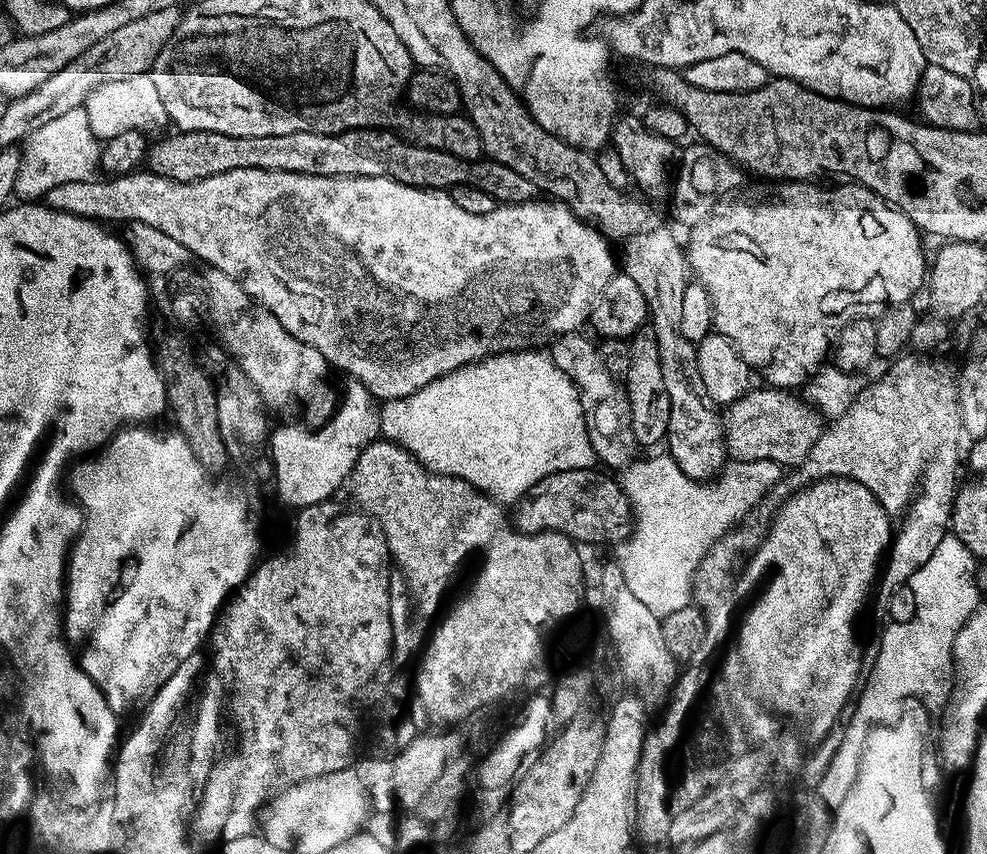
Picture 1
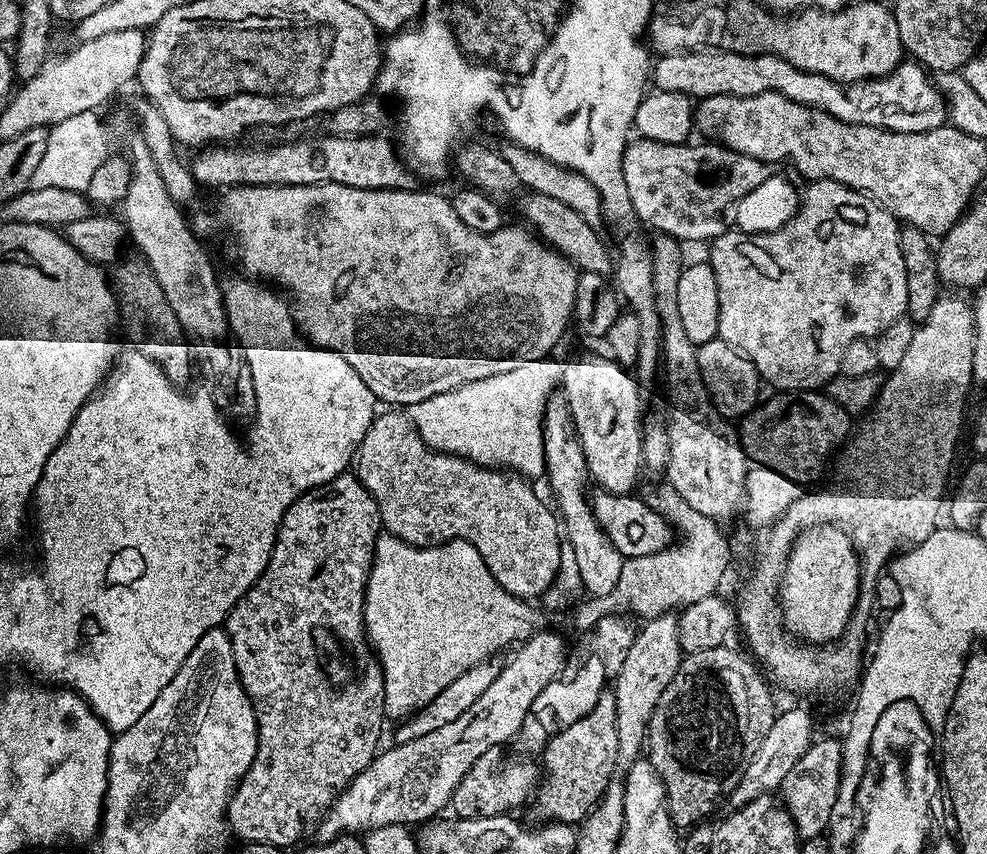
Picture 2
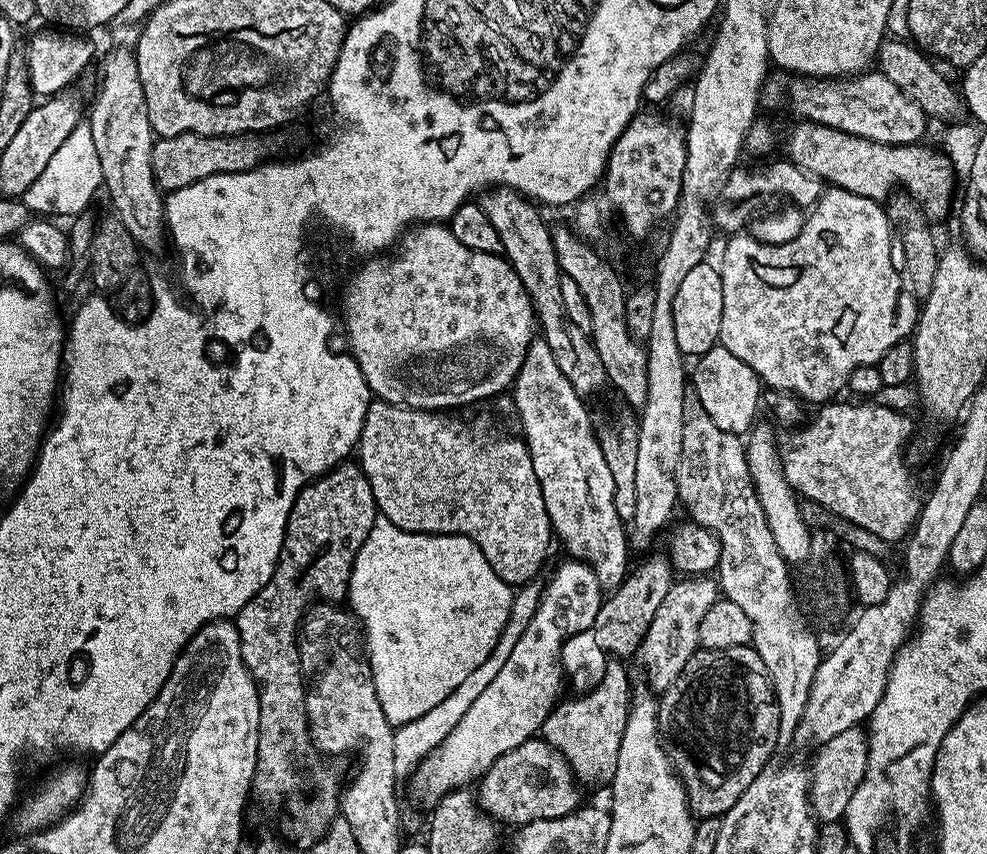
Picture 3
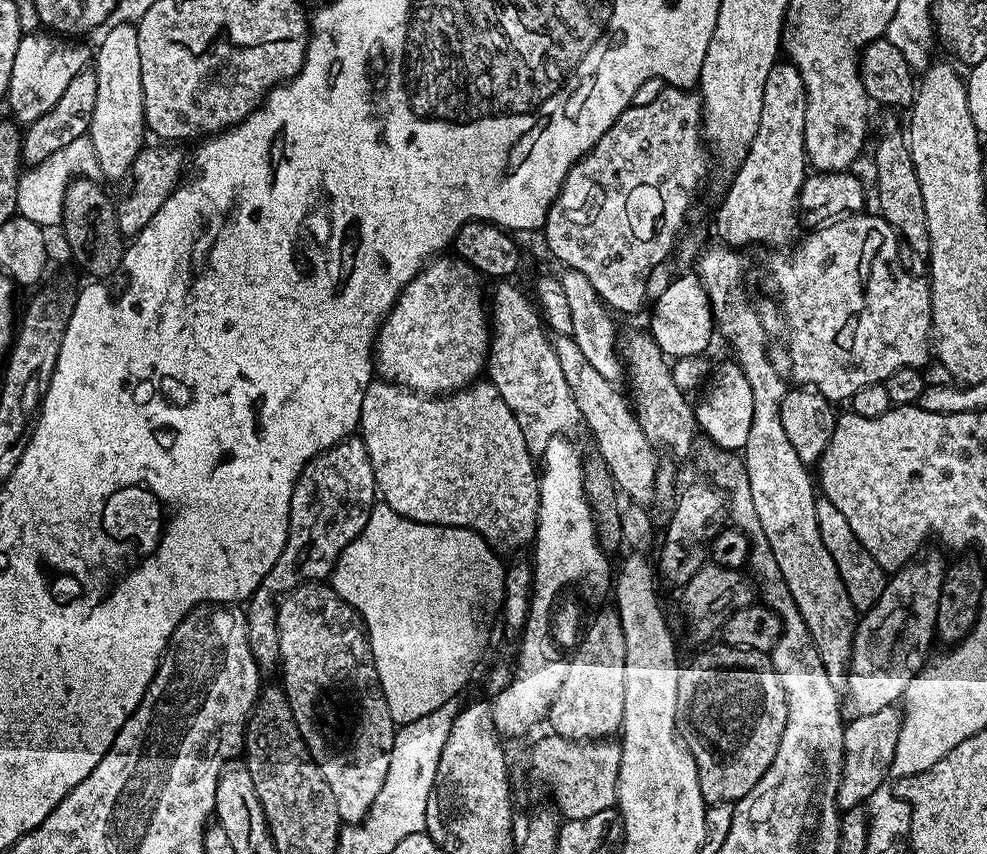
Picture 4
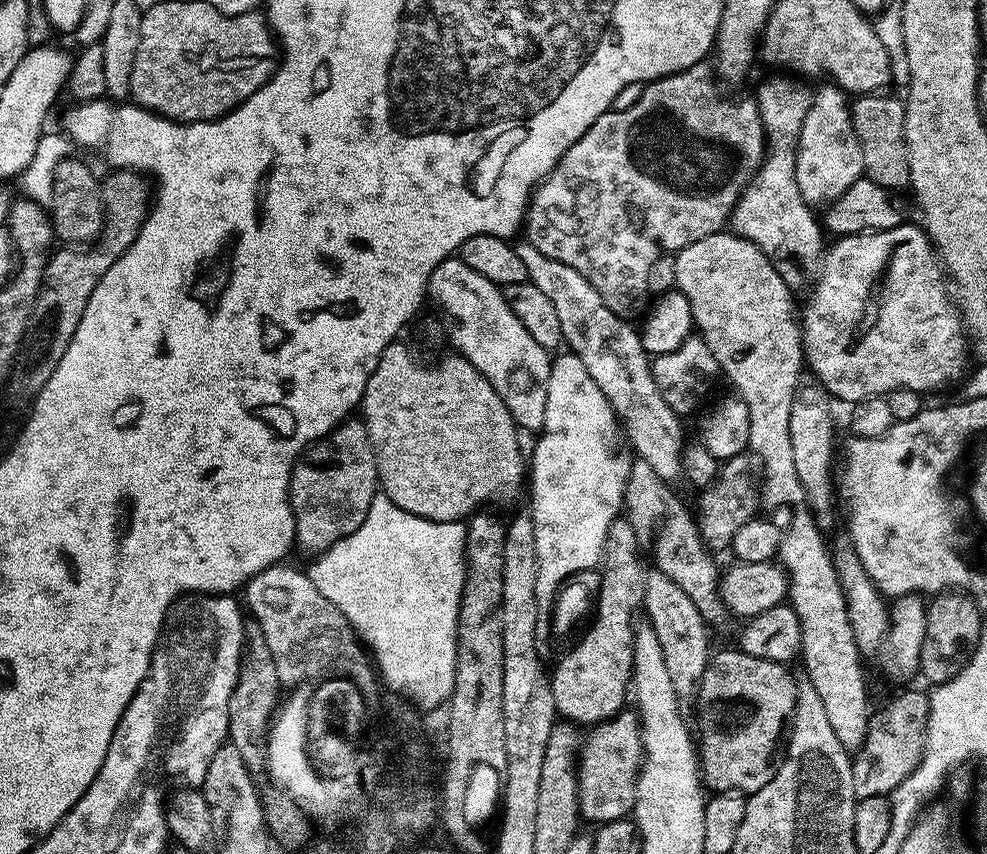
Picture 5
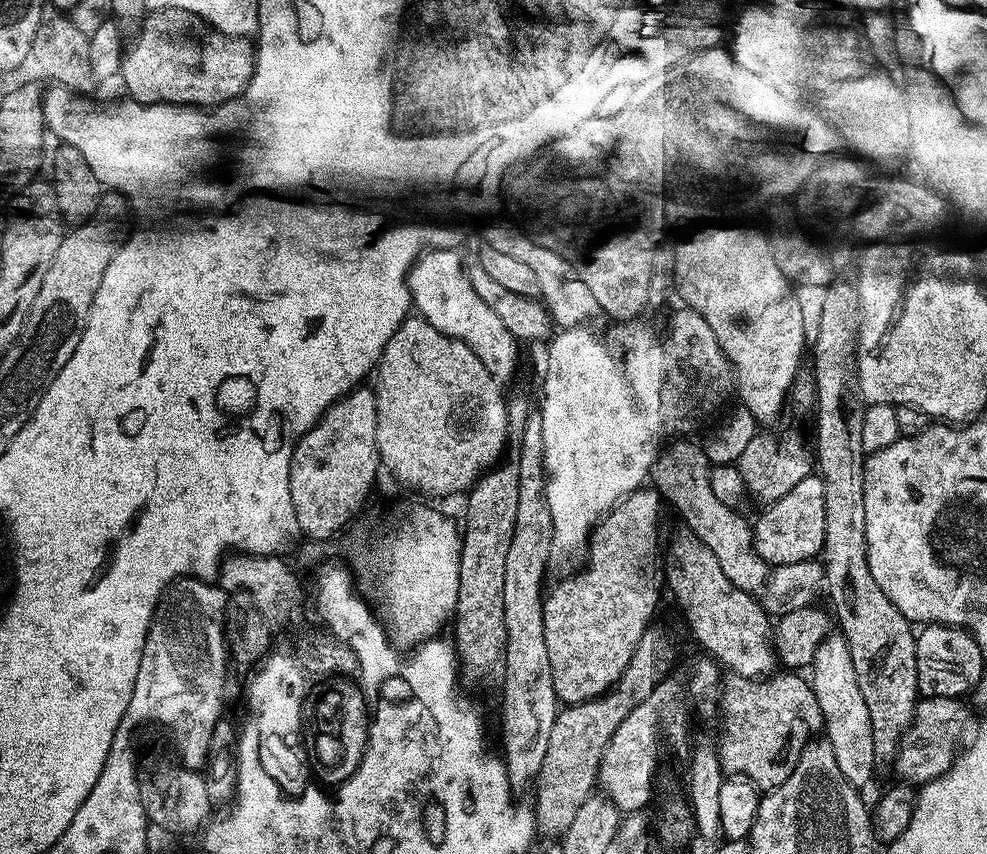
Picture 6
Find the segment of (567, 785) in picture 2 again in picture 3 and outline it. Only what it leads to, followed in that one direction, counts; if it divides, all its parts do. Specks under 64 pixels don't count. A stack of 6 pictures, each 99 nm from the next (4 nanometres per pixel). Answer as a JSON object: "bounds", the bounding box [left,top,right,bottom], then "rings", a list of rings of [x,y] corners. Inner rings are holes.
{"bounds":[539,658,628,785],"rings":[[[616,658],[609,659],[604,666],[604,671],[591,688],[581,691],[580,696],[573,700],[561,699],[553,708],[552,713],[546,718],[546,722],[540,727],[539,735],[550,746],[554,746],[568,760],[577,781],[581,785],[600,784],[611,781],[618,766],[618,750],[622,746],[622,738],[628,721],[628,672],[623,668],[621,661]]]}

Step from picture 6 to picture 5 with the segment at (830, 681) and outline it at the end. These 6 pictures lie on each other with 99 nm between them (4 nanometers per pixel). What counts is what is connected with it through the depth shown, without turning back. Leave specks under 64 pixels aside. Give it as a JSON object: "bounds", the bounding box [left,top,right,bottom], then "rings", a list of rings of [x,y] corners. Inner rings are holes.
{"bounds":[778,506,868,750],"rings":[[[802,506],[793,514],[788,529],[783,529],[778,560],[788,573],[788,600],[802,626],[800,656],[808,671],[806,678],[818,690],[818,698],[822,698],[838,742],[842,742],[844,748],[855,750],[862,746],[868,733],[868,684],[864,681],[862,657],[850,626],[846,598],[834,570],[832,550],[829,541],[824,540],[827,540],[825,533],[820,532],[811,511]]]}

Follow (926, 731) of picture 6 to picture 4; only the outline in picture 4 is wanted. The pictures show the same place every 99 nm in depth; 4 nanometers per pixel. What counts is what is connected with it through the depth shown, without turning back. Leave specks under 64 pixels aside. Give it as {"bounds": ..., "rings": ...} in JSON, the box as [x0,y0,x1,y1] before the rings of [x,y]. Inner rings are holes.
{"bounds":[836,706,901,809],"rings":[[[893,706],[878,710],[875,714],[862,714],[845,723],[844,761],[836,795],[836,803],[841,809],[861,807],[874,794],[874,790],[878,790],[889,779],[901,719],[901,709]]]}

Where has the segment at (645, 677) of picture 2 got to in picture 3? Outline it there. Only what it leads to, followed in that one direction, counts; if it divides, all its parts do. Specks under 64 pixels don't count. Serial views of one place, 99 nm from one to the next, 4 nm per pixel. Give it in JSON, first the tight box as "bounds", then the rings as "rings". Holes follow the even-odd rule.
{"bounds":[638,574,717,694],"rings":[[[692,574],[677,579],[670,586],[666,598],[662,598],[662,606],[658,606],[646,634],[640,640],[638,649],[640,664],[648,675],[648,684],[653,688],[653,693],[663,694],[678,678],[678,674],[682,674],[686,662],[690,662],[690,658],[698,651],[698,626],[706,610],[714,606],[717,598],[717,581],[708,574]]]}

